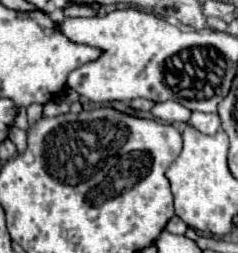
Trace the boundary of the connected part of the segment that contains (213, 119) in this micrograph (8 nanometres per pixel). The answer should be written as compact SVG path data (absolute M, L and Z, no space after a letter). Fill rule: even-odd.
M192 112L190 124L198 128L202 134L216 134L220 130L220 116L218 114L204 114L204 112Z

